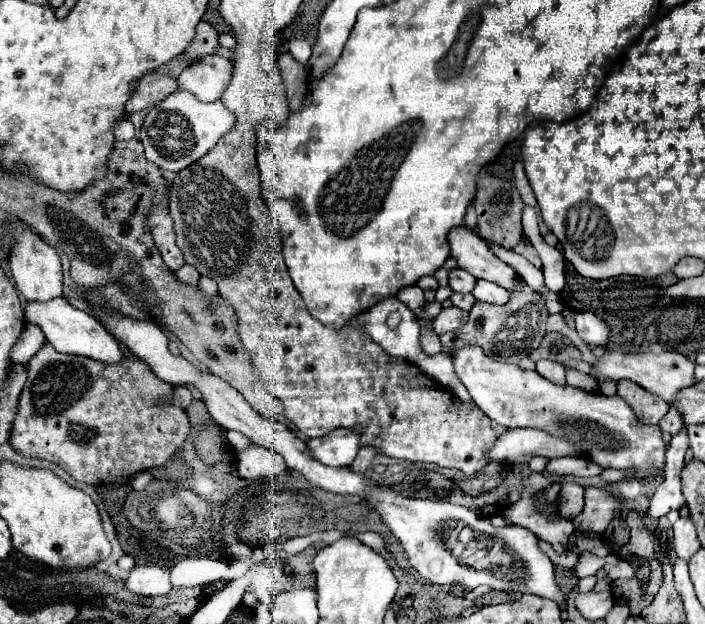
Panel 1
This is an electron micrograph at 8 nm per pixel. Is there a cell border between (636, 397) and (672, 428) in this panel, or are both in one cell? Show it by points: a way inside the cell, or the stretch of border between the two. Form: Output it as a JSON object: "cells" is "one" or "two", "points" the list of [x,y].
{"cells":"two","points":[[659,425],[659,421],[668,413],[668,410],[671,408],[671,405]]}

